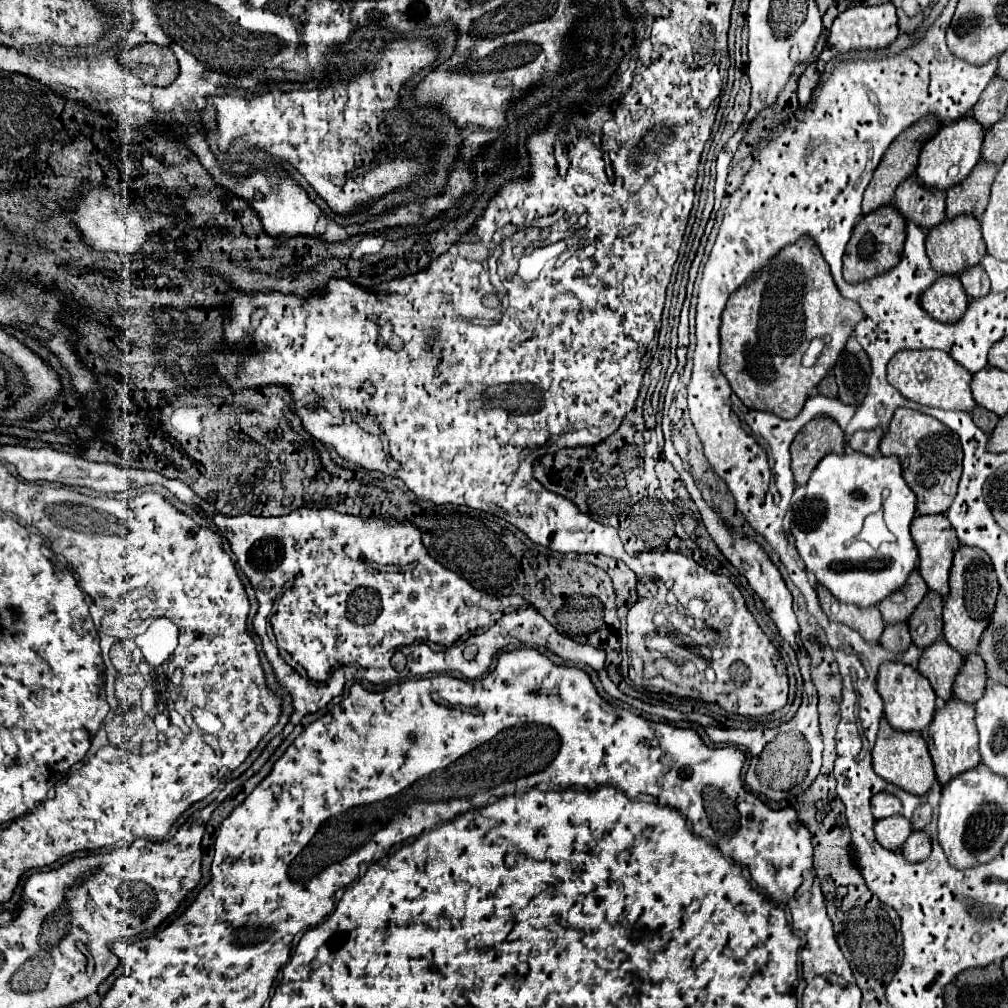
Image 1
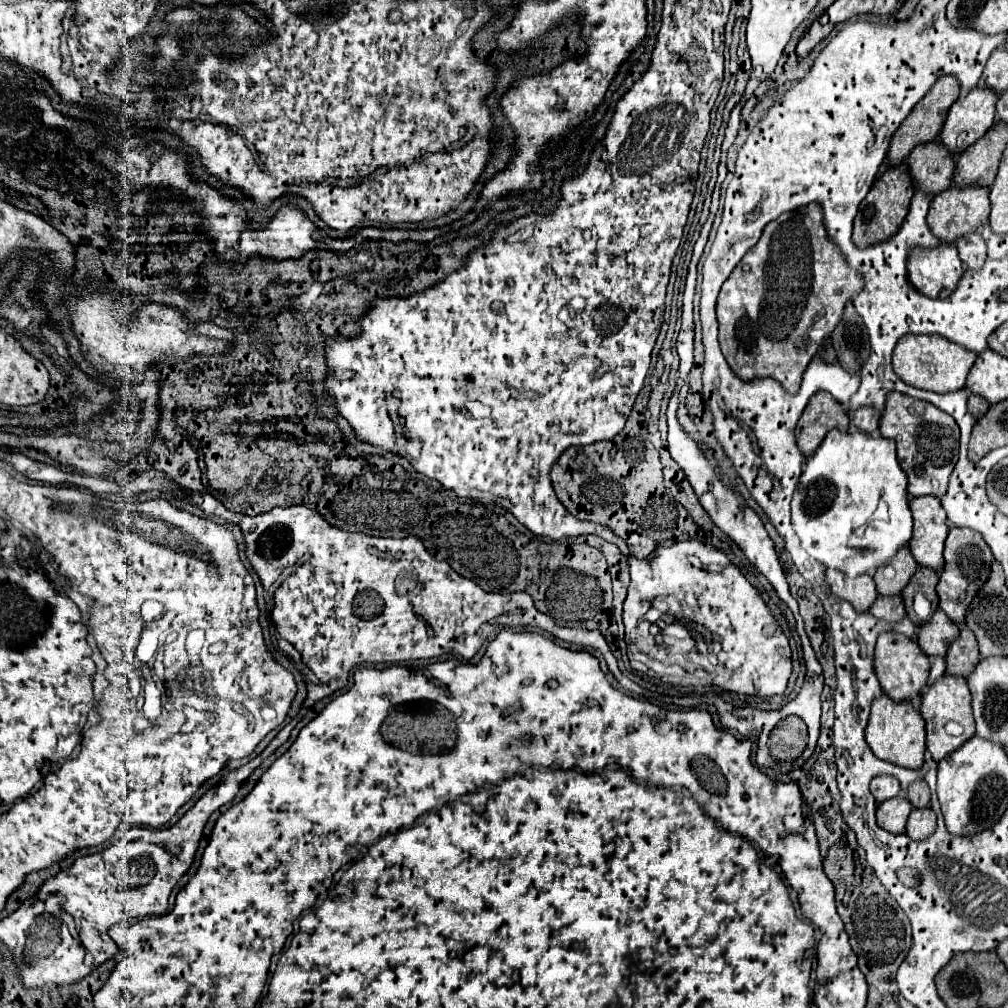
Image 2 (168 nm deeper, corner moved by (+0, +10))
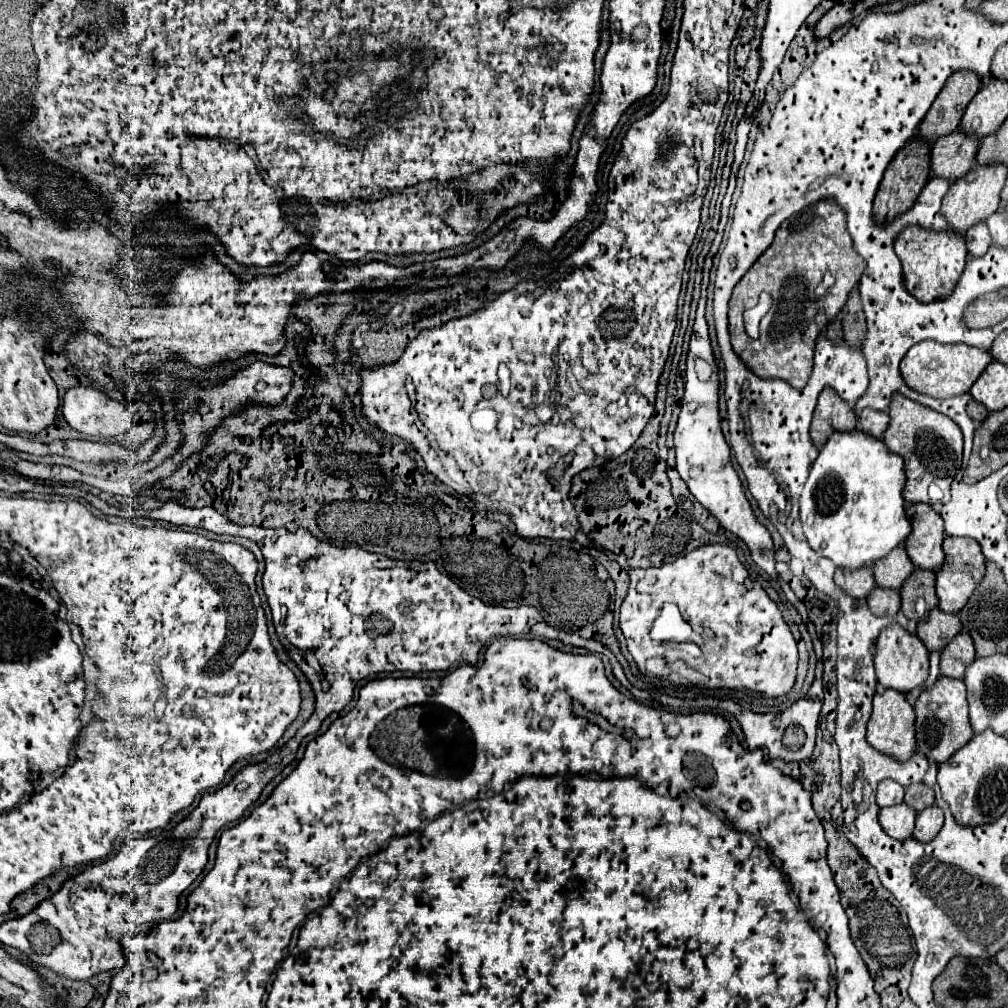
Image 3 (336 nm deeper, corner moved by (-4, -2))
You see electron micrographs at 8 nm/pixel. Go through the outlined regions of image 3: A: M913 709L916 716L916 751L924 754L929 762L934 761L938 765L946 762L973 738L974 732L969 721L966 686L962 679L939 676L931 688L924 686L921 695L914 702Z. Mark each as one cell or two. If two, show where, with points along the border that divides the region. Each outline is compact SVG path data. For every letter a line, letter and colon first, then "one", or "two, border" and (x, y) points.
A: one

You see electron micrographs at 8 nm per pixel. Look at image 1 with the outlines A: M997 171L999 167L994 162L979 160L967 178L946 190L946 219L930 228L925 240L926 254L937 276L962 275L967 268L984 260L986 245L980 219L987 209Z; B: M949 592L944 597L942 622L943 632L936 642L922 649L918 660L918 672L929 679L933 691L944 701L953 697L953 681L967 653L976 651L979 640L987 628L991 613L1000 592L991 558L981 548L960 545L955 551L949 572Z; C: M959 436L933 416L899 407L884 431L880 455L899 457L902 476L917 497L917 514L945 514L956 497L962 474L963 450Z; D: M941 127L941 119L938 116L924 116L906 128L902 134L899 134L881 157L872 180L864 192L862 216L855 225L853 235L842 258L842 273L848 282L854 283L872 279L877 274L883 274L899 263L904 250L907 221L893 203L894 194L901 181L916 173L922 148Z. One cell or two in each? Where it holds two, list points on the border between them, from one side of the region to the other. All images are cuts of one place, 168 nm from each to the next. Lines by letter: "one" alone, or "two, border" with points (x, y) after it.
A: two, border (946, 219), (952, 218), (959, 213), (971, 214), (979, 219)
B: two, border (942, 635), (952, 646), (963, 656)
C: one
D: two, border (892, 202), (865, 212), (862, 215)

